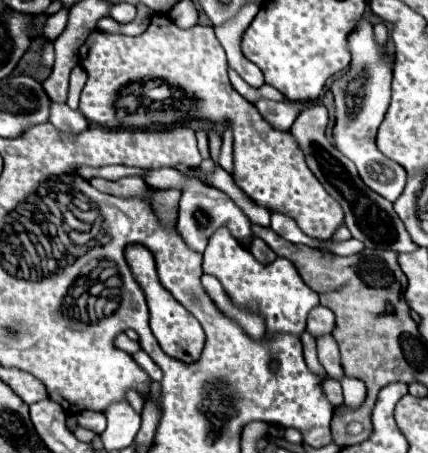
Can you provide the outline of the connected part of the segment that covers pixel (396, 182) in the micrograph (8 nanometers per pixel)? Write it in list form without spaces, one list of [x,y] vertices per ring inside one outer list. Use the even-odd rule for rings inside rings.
[[[359,18],[353,32],[347,38],[351,64],[347,72],[331,84],[335,96],[335,126],[333,126],[333,144],[347,156],[361,176],[361,180],[379,196],[395,202],[405,188],[405,168],[397,162],[385,158],[375,146],[377,128],[387,112],[391,100],[391,60],[385,44],[379,44],[373,34],[373,24],[367,18]]]

